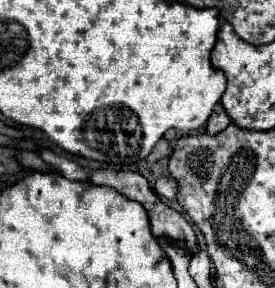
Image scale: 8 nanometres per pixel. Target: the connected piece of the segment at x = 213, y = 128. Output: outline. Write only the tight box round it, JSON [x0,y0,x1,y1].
[206,103,230,133]

